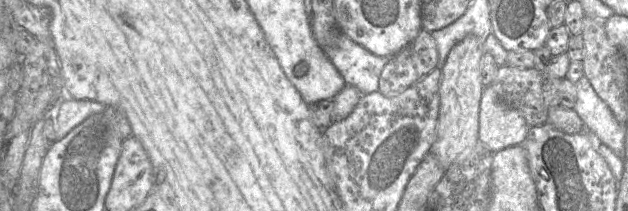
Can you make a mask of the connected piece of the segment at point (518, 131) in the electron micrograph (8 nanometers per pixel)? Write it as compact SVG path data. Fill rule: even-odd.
M490 85L483 90L479 109L479 141L492 152L520 145L529 125L521 112L502 102Z

